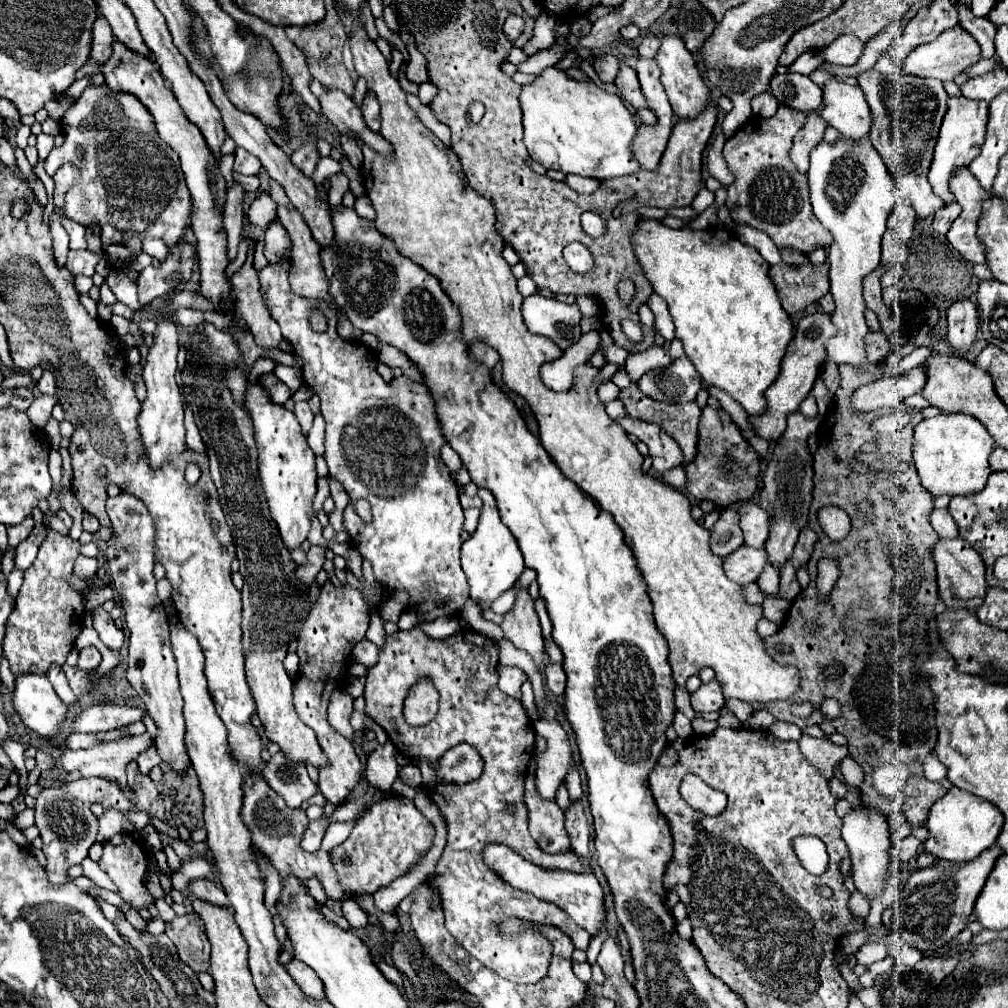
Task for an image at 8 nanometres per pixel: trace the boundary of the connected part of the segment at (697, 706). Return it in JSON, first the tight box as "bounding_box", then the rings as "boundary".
{"bounding_box":[690,680,724,712],"boundary":[[[718,680],[706,682],[696,692],[692,692],[690,704],[692,704],[694,712],[718,712],[724,706],[722,686],[718,684]]]}

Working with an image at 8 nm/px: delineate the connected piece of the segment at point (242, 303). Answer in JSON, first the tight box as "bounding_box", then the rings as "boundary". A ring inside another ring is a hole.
{"bounding_box":[232,240,282,346],"boundary":[[[256,240],[254,246],[248,250],[248,258],[242,264],[242,268],[232,274],[232,286],[236,292],[236,318],[248,324],[256,344],[278,346],[282,334],[278,324],[262,304],[260,280],[258,272],[254,270],[254,250],[256,250]]]}

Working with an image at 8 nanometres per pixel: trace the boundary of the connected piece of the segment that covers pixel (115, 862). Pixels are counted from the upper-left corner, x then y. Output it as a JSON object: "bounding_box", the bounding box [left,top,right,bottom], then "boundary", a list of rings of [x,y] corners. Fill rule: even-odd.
{"bounding_box":[100,834,154,910],"boundary":[[[116,834],[104,844],[104,856],[100,860],[100,868],[112,878],[112,882],[120,888],[120,896],[130,902],[136,910],[146,904],[154,904],[154,898],[144,886],[146,872],[132,872],[132,856],[130,848],[136,846],[136,840],[130,834]]]}

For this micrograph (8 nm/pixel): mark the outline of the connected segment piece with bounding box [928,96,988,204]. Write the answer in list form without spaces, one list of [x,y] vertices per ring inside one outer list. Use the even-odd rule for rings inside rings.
[[[964,96],[960,98],[950,98],[948,100],[948,112],[942,120],[942,128],[934,146],[934,158],[928,170],[928,180],[934,188],[934,194],[940,196],[946,204],[954,202],[954,194],[948,188],[948,182],[952,178],[952,172],[968,166],[978,154],[980,154],[980,146],[984,142],[984,134],[986,134],[986,122],[988,122],[988,104],[982,100],[966,100]]]

